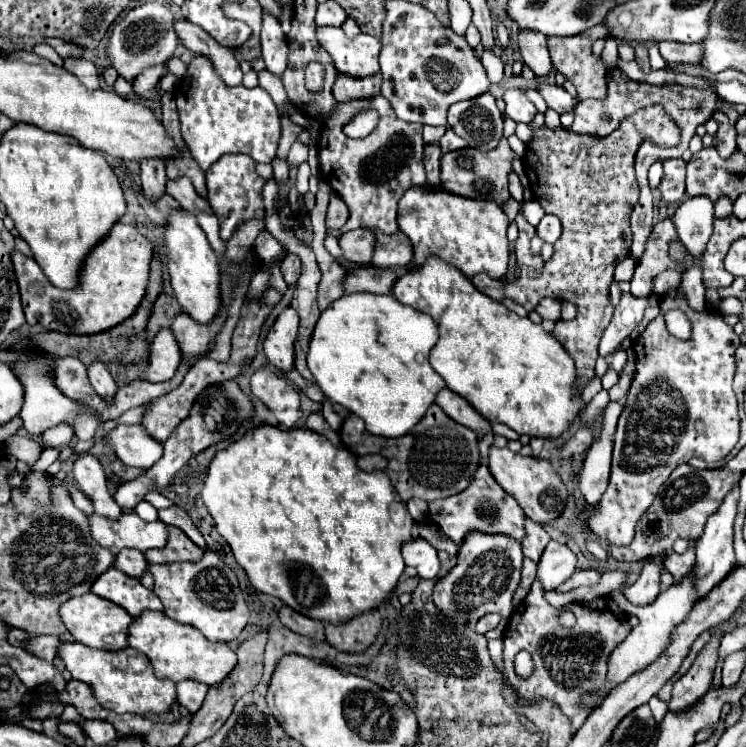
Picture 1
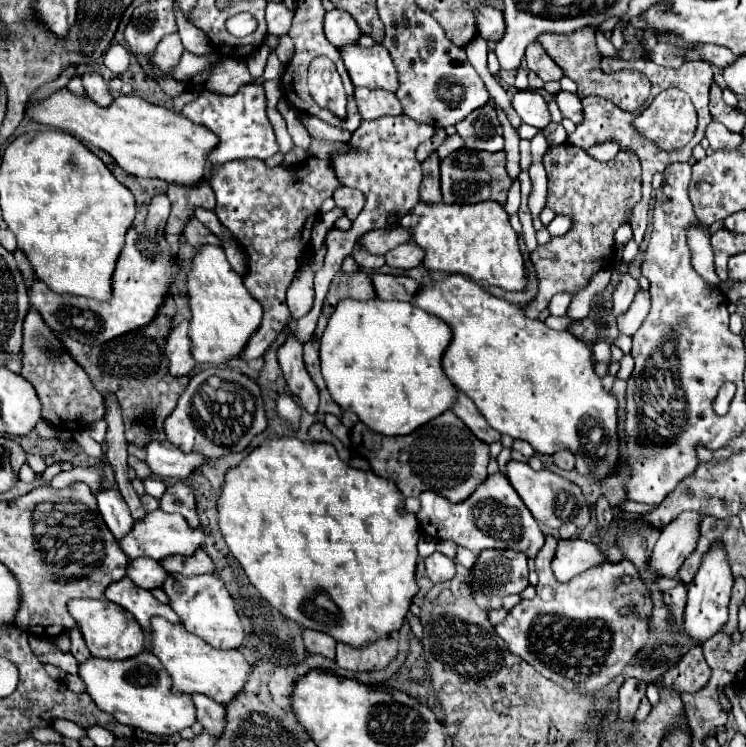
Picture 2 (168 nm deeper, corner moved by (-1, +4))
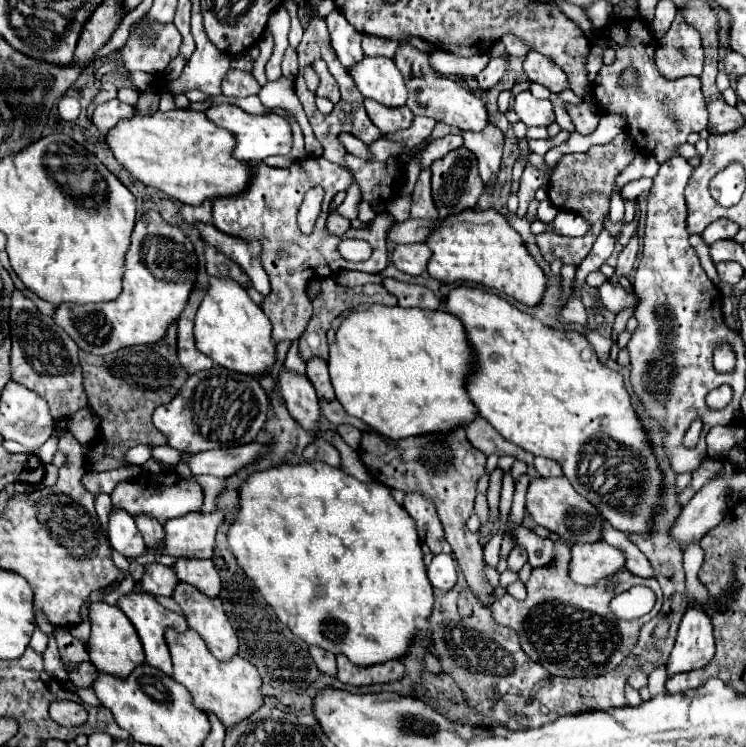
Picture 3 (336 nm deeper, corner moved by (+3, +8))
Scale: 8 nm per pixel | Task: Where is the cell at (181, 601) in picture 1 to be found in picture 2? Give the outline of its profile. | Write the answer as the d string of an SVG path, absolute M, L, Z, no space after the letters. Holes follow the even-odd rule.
M216 572L190 578L182 574L168 574L162 588L170 600L170 608L178 614L182 626L188 632L200 636L214 648L238 648L242 644L244 640L242 620L236 612L234 598L230 596L224 580Z

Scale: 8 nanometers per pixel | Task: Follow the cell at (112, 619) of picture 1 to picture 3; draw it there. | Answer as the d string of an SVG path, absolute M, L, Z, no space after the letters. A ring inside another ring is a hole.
M104 602L90 604L90 622L92 622L92 634L86 644L90 662L96 666L98 672L114 674L116 678L128 678L134 668L142 666L144 662L144 650L140 646L140 638L136 638L136 628L128 618L124 618L124 612L118 606L110 606Z

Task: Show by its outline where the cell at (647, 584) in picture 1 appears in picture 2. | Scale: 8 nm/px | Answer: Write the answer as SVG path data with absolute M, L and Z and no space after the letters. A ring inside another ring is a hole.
M680 514L680 518L672 520L662 532L650 556L650 570L656 576L676 578L678 568L682 566L684 558L692 552L696 544L698 524L702 514Z

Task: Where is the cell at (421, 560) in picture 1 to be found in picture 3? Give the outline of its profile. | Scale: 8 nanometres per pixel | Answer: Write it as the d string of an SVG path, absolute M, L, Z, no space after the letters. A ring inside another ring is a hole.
M436 554L428 566L428 578L438 590L452 590L456 584L456 562L450 554Z

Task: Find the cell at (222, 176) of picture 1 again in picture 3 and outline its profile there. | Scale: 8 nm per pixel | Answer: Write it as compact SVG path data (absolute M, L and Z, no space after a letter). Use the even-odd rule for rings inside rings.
M308 156L306 160L296 160L290 168L270 168L264 162L254 166L254 178L250 188L236 196L236 198L218 198L212 204L212 224L228 234L242 240L260 240L262 242L262 254L260 262L270 278L272 292L264 298L264 314L272 322L272 336L274 342L280 340L296 340L308 326L308 320L312 316L312 302L306 296L306 286L310 280L318 276L330 276L340 270L360 270L370 274L380 274L388 264L388 248L386 248L386 230L392 224L392 216L388 212L382 212L376 216L376 220L364 228L356 230L350 228L350 238L366 240L372 246L372 256L366 262L346 262L338 254L338 242L344 238L332 236L326 230L326 218L330 212L330 202L340 190L348 190L352 184L352 174L348 170L328 162L326 158L314 158ZM312 186L322 186L326 190L324 202L322 202L322 214L318 218L318 234L310 234L302 238L302 232L296 224L296 214L302 204L304 194ZM322 270L322 272L320 272Z

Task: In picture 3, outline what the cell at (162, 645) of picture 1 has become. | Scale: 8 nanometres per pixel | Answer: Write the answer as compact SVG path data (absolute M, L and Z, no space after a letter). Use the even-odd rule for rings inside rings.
M168 630L166 642L172 654L174 680L188 688L188 692L194 698L194 706L198 710L218 716L218 720L224 724L226 730L248 720L264 704L264 694L260 690L262 678L256 666L252 666L248 660L240 656L232 658L232 662L222 662L214 658L196 630L186 630L184 634Z

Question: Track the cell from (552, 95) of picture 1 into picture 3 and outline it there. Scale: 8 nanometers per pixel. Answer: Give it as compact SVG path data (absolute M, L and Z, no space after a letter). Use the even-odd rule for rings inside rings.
M582 102L580 106L568 104L568 114L572 116L576 132L580 132L584 136L594 132L600 122L600 108L596 104L588 104L588 102Z

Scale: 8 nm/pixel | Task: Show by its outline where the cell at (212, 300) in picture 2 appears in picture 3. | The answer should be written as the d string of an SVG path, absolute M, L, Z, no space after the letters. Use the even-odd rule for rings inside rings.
M210 276L210 288L202 300L196 314L196 348L212 358L216 364L260 378L270 372L276 362L276 344L272 342L272 324L262 312L260 306L252 302L242 286L232 278L214 278Z

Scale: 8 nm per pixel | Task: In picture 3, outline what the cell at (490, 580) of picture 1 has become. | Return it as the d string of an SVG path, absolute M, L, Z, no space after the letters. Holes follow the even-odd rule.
M516 546L516 548L510 552L510 556L508 556L508 568L510 568L512 572L520 572L520 568L526 564L526 560L528 560L526 550L520 548L520 546Z

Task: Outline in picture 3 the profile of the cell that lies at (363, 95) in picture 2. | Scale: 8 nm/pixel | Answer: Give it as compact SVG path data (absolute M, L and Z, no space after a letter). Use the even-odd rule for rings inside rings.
M366 100L364 102L366 112L370 116L370 120L384 132L384 134L396 134L400 130L406 130L412 126L412 118L414 114L404 106L400 110L384 110L384 106L380 106L378 102Z

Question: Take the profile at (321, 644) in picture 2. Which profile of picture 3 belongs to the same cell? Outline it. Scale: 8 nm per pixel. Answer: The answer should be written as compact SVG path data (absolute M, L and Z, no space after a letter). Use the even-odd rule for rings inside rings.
M310 646L310 654L312 654L312 658L314 658L314 662L322 674L336 676L336 656L334 654L328 654L328 652L320 650L318 646L316 648Z

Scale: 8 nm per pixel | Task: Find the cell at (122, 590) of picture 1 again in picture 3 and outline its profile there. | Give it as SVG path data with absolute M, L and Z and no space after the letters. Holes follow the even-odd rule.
M142 592L142 594L128 594L124 598L120 598L118 602L120 610L130 618L130 622L134 624L140 640L142 640L142 646L144 646L144 652L146 652L146 662L154 668L158 668L160 672L164 672L166 676L172 676L172 660L170 660L170 652L168 652L168 644L166 644L166 630L172 628L176 632L184 632L188 628L186 620L180 616L180 614L174 614L170 610L166 610L164 606L160 606L156 602L154 596Z

